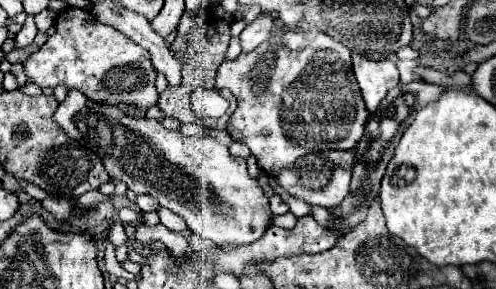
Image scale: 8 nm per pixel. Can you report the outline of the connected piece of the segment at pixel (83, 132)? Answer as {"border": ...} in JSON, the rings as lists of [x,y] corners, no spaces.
{"border":[[[76,88],[68,90],[68,96],[58,106],[54,120],[56,124],[60,124],[60,128],[64,128],[64,134],[68,138],[78,142],[82,140],[82,144],[88,144],[88,148],[92,148],[94,152],[98,152],[100,146],[100,158],[106,158],[104,162],[112,178],[122,180],[134,194],[150,194],[158,198],[160,206],[182,216],[192,232],[204,234],[204,238],[216,242],[218,246],[236,248],[258,240],[266,232],[272,218],[266,194],[262,192],[258,180],[248,176],[246,160],[232,158],[228,148],[222,146],[216,138],[208,134],[184,136],[182,132],[166,130],[158,120],[128,116],[112,104],[94,104]]]}

